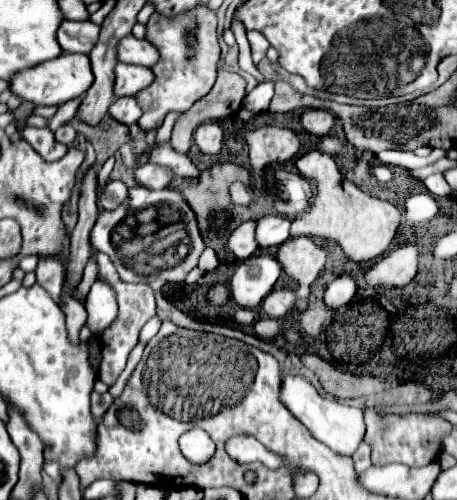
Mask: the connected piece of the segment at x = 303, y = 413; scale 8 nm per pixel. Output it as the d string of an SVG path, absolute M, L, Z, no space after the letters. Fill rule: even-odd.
M284 374L282 376L280 402L286 406L286 410L296 420L300 420L310 430L310 434L314 434L322 444L326 444L328 448L332 448L338 454L352 456L364 438L366 424L364 424L362 410L320 396L318 390L304 376L298 376L298 374Z

